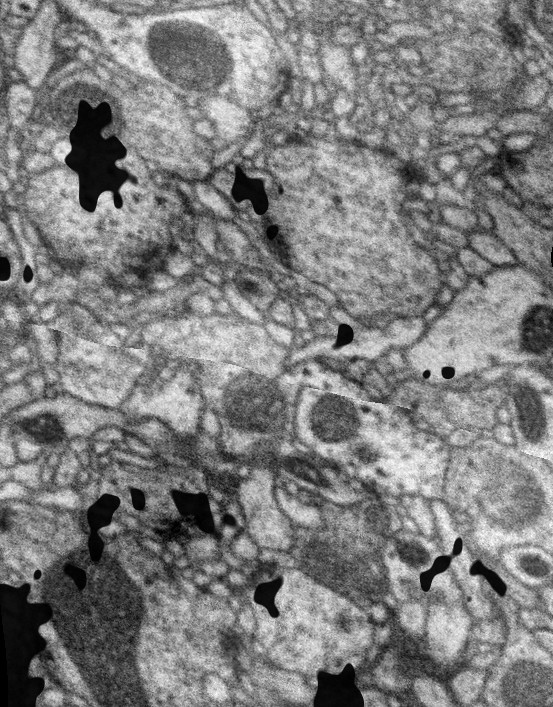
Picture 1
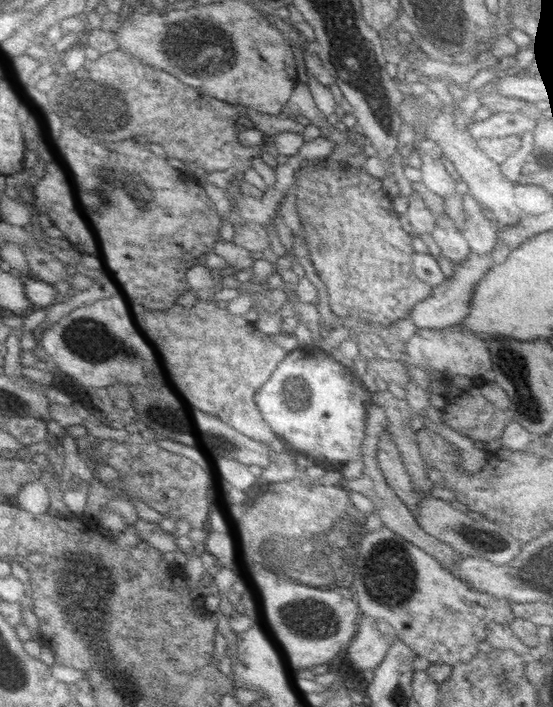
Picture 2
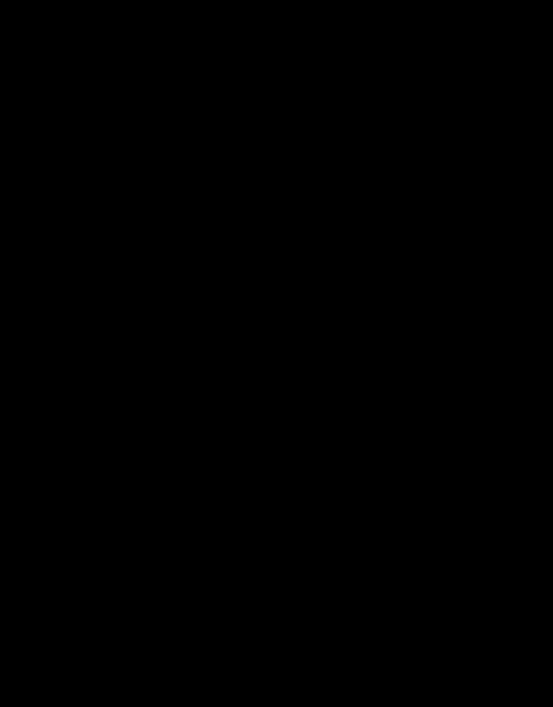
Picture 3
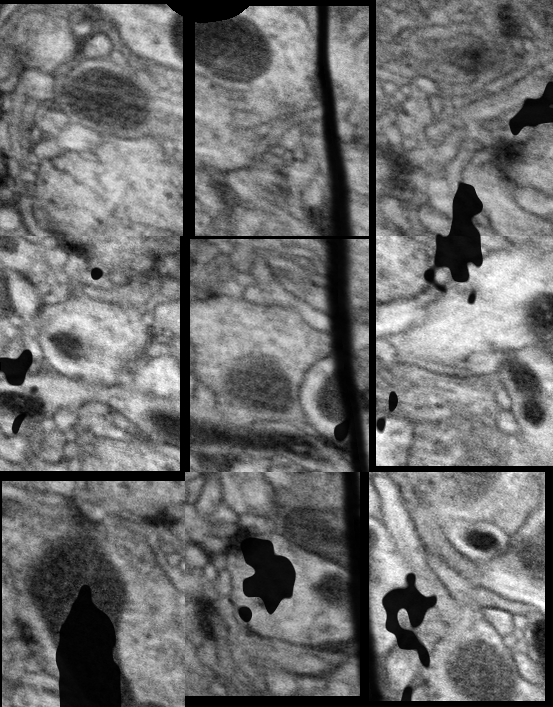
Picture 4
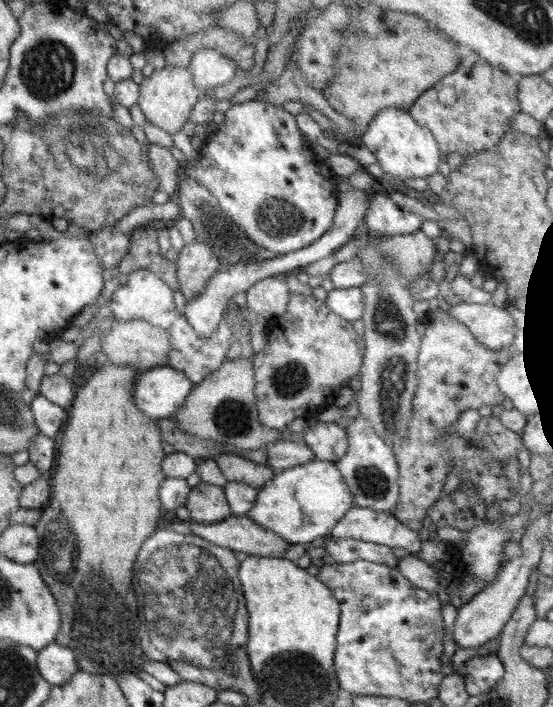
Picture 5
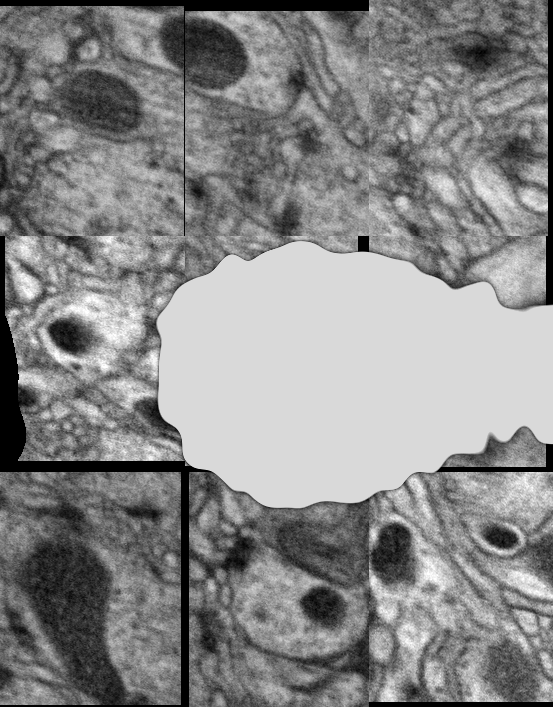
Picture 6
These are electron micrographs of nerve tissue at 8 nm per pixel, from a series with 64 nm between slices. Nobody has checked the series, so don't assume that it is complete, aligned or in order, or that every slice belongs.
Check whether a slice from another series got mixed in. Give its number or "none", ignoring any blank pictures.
5

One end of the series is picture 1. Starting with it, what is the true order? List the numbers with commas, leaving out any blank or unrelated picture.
1, 4, 6, 2

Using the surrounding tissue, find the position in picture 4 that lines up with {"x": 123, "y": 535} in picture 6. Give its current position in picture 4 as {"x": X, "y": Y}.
{"x": 139, "y": 545}

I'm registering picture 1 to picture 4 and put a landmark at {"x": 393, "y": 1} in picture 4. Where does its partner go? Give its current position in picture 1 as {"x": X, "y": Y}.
{"x": 394, "y": 11}

